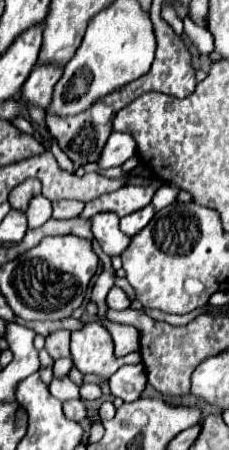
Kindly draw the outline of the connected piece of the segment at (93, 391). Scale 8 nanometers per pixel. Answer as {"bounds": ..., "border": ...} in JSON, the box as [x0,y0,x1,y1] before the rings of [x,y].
{"bounds":[80,383,102,401],"border":[[[84,383],[84,385],[80,387],[80,399],[82,399],[82,401],[94,401],[94,399],[98,399],[100,395],[102,395],[102,389],[100,389],[98,385]]]}

